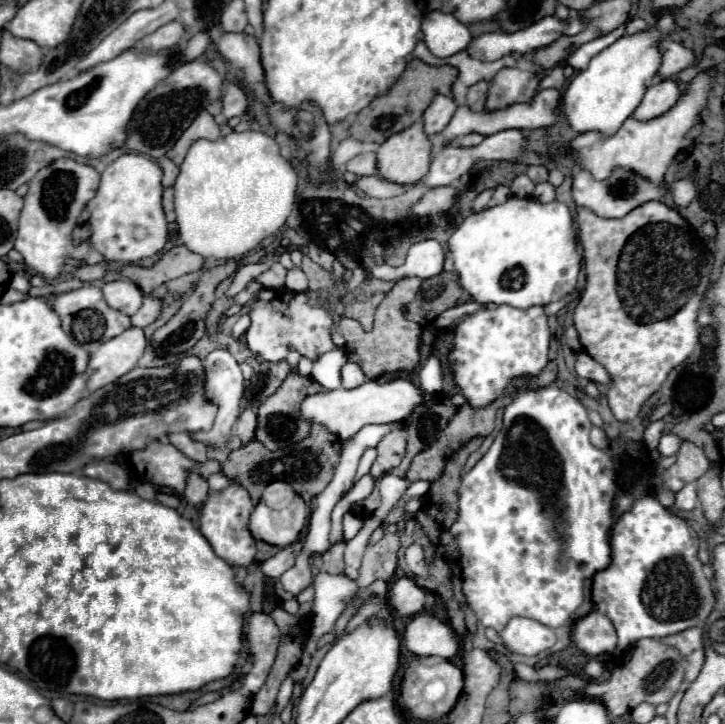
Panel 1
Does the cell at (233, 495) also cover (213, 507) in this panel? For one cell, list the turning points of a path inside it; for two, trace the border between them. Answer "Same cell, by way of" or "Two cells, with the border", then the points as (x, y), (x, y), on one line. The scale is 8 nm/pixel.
Same cell, by way of (222, 499)

